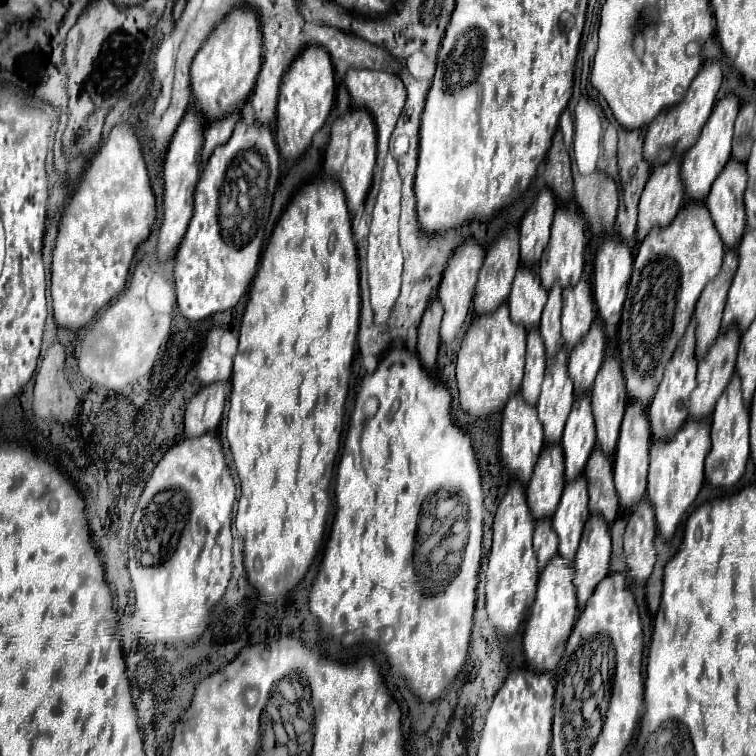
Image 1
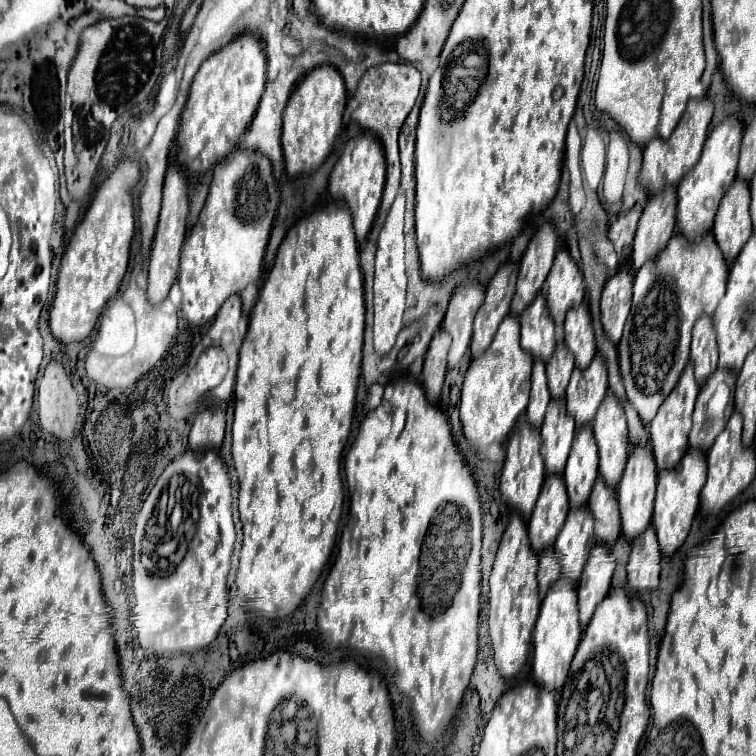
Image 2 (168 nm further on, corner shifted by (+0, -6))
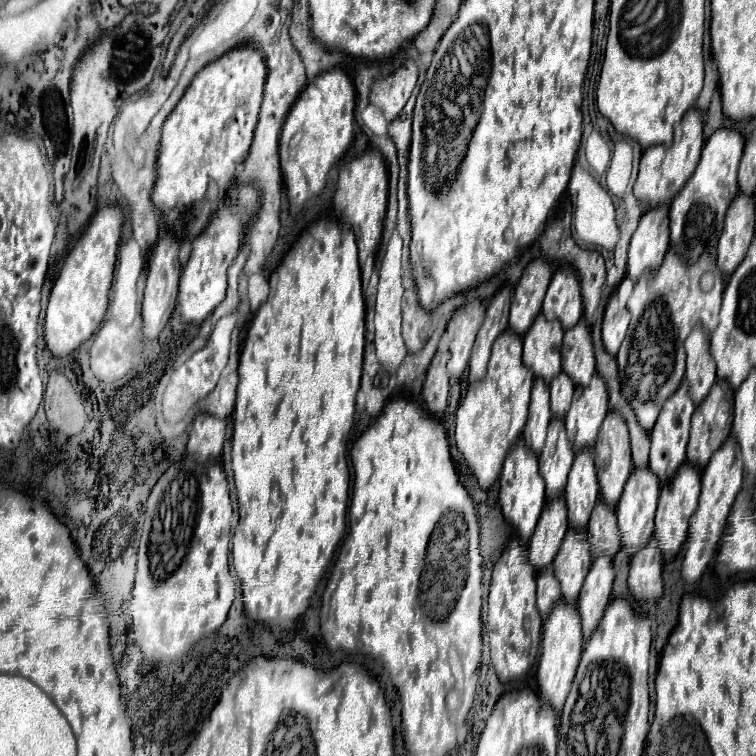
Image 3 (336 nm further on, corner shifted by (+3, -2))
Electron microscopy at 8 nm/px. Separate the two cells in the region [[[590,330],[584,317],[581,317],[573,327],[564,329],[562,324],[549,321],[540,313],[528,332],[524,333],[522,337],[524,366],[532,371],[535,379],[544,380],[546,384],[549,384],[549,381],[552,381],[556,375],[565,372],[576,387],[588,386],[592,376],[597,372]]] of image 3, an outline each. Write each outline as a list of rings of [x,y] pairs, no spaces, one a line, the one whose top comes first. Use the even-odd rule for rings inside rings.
[[[540,313],[533,321],[528,332],[523,334],[523,364],[532,371],[535,379],[541,379],[549,384],[553,377],[562,373],[561,346],[564,339],[565,329],[559,322],[549,321]]]
[[[581,317],[576,325],[565,329],[564,333],[561,346],[562,371],[572,379],[576,387],[588,386],[597,372],[590,330],[585,318]]]

